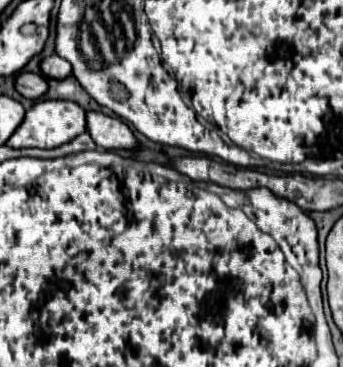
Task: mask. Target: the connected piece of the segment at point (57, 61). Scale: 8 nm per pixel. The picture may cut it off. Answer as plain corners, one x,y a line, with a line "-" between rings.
50,56
50,58
44,58
42,64
42,74
48,76
48,78
56,78
56,80
64,80
66,76
72,74
72,64
60,56

